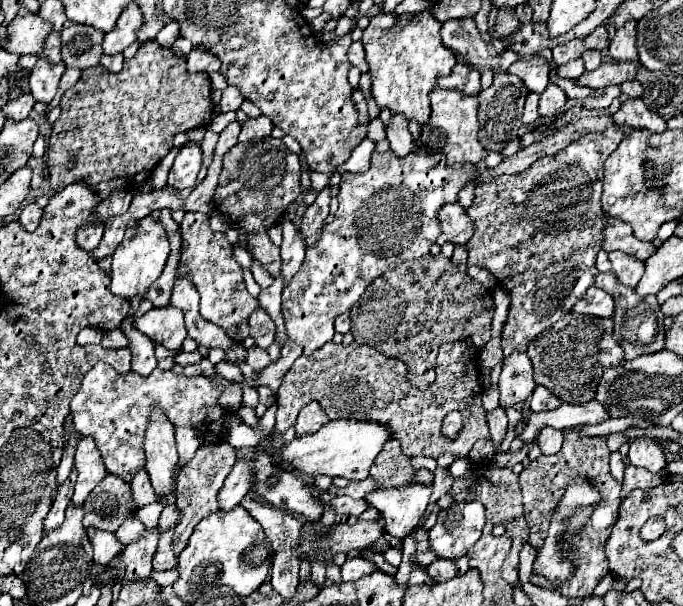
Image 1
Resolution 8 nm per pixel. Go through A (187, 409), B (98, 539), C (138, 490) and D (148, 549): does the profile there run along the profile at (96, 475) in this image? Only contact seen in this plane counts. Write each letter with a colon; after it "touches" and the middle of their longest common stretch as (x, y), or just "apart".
A: touches (97, 449)
B: apart
C: apart
D: apart

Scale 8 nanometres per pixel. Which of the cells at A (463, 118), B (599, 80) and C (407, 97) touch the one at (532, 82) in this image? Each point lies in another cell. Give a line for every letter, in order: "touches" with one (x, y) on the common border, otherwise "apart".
A: apart
B: apart
C: apart

